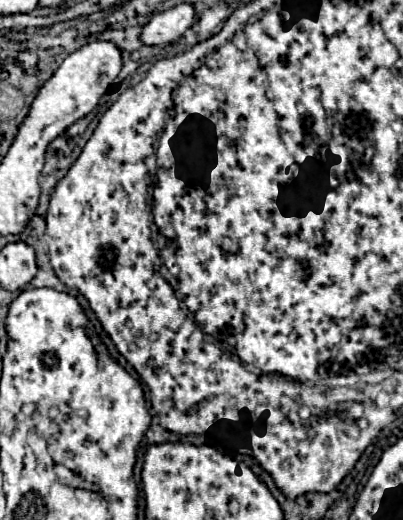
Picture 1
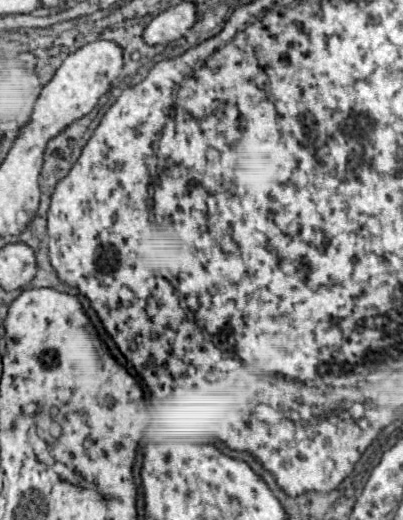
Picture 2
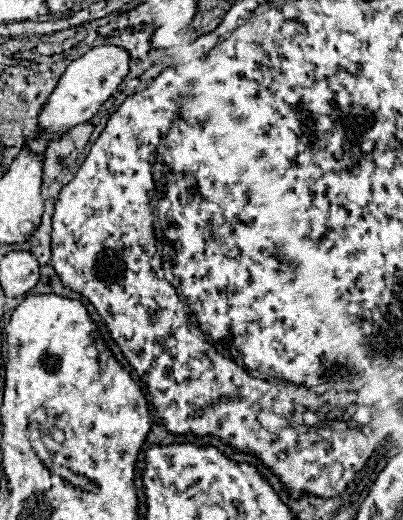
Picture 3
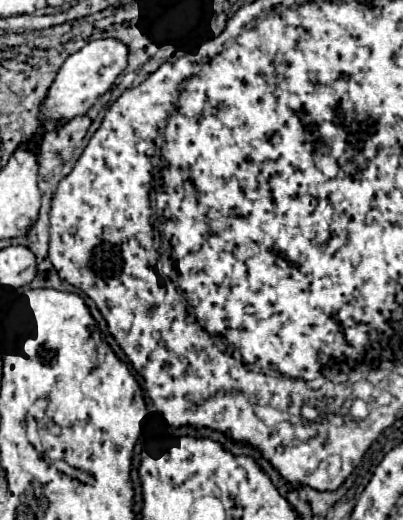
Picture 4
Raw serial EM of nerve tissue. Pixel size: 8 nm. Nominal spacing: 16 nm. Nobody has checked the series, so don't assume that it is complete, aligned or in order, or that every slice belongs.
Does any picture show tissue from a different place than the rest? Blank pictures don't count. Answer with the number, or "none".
none

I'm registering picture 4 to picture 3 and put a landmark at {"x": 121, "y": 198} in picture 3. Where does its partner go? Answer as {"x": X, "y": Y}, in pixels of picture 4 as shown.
{"x": 118, "y": 192}

